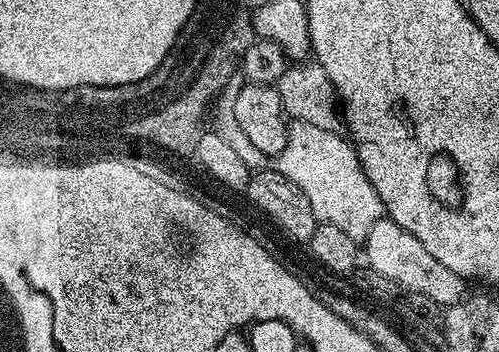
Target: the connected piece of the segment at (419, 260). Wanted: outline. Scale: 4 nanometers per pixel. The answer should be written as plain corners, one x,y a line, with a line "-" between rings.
389,217
376,221
376,225
368,229
364,240
364,259
370,262
367,263
369,270
388,277
388,281
395,283
402,291
420,293
436,301
443,309
461,301
468,291
467,280
440,265
440,261
436,261
436,257
432,257
432,253
428,253
428,249
424,249
416,237
412,237
412,233
400,229
400,225
396,225

